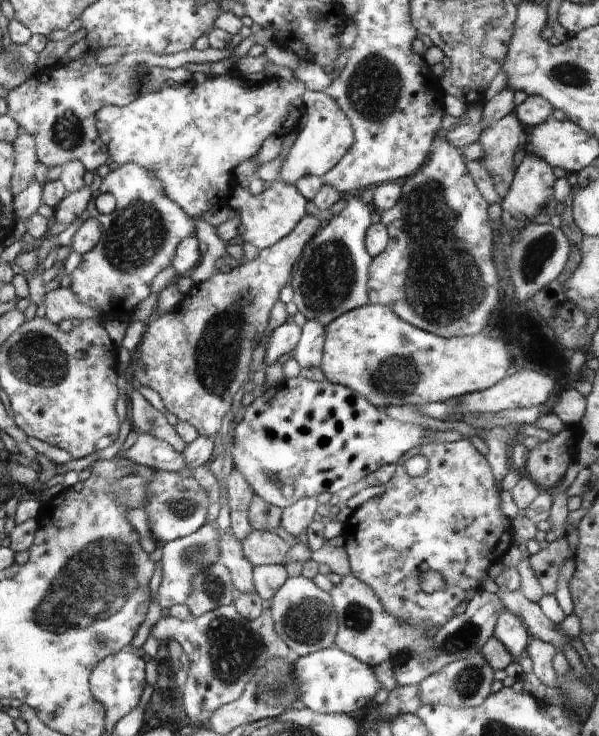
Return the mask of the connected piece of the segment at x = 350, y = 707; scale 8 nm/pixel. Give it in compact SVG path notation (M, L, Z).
M335 645L332 648L299 655L290 663L289 669L290 674L294 670L300 682L304 698L300 705L316 713L352 714L356 710L362 710L364 706L373 705L372 698L381 688L378 677L370 666L339 650Z

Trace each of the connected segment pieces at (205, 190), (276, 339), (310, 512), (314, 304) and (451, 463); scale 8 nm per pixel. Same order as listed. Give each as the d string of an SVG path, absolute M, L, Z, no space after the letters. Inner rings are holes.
M219 70L202 83L192 80L182 85L164 85L157 93L140 94L127 106L100 108L96 112L96 122L106 124L102 138L110 144L109 157L114 162L136 164L138 168L146 168L146 172L154 172L167 198L178 204L190 218L200 218L213 206L229 206L230 190L237 184L235 168L253 158L266 139L270 136L283 138L300 129L300 120L304 117L304 92L306 86L296 78L286 81L270 76L262 82L251 82L235 71L224 74Z
M286 322L278 326L266 344L266 356L264 356L262 368L286 359L288 354L298 345L300 336L301 328L296 326L294 322Z
M306 496L286 506L281 517L281 533L290 541L297 539L302 532L306 533L306 528L314 521L318 505L316 497Z
M352 197L345 201L345 208L330 222L321 225L317 234L306 244L302 255L295 264L290 286L294 292L293 302L306 320L318 322L321 326L330 325L336 318L369 304L368 299L368 276L372 258L366 251L365 237L371 226L371 211L368 204L365 205L358 197Z
M468 438L411 449L396 464L391 481L384 486L384 493L352 512L341 533L352 574L374 590L386 612L406 620L412 626L424 628L428 633L433 634L465 607L468 592L474 593L480 589L489 568L501 560L513 545L513 522L502 512L505 507L500 498L502 490L497 487L485 454L475 440ZM420 454L426 458L428 469L424 474L412 478L406 474L404 462ZM425 570L441 573L444 579L441 594L426 594L422 590L422 578L419 576Z

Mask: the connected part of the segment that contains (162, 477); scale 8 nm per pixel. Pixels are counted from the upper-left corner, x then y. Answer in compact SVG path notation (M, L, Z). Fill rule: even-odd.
M156 470L153 480L146 484L144 512L150 522L150 532L159 546L189 536L205 524L211 498L208 498L208 492L204 492L206 488L198 480L183 477L179 473Z

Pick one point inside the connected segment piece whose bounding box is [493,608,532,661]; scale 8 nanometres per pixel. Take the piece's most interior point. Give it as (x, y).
(510, 631)

